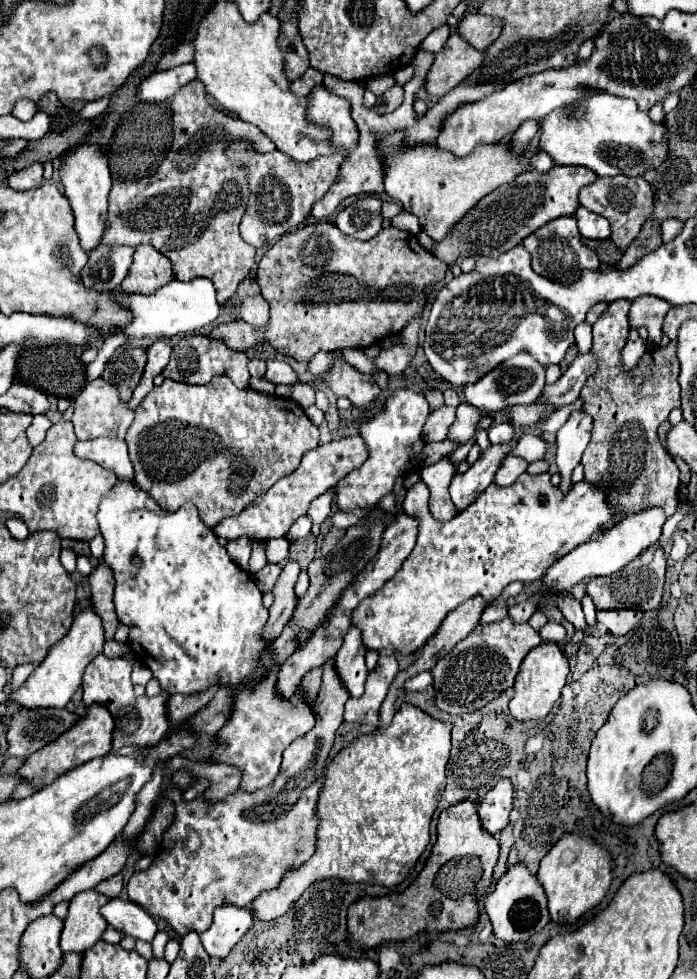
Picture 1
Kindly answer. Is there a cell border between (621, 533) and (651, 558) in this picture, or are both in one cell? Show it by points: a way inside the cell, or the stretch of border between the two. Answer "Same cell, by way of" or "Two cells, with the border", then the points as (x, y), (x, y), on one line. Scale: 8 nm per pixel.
Two cells, with the border (587, 581), (594, 577), (610, 576), (612, 573), (619, 572), (623, 566), (634, 560), (641, 552), (658, 543)

